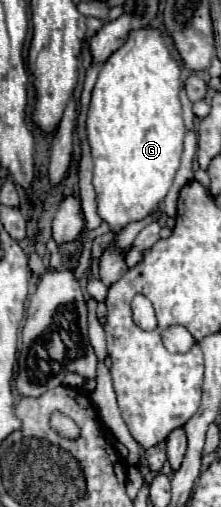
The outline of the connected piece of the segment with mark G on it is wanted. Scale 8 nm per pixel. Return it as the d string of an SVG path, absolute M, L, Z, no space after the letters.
M142 28L130 32L128 42L116 50L104 64L98 74L98 80L92 90L92 100L88 106L86 134L92 150L92 186L96 190L98 216L108 222L114 234L120 234L126 224L144 220L164 202L176 170L180 168L182 146L184 146L184 122L180 106L180 64L172 58L172 48L166 44L162 32L154 28Z

